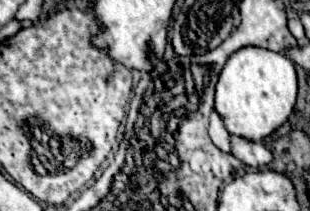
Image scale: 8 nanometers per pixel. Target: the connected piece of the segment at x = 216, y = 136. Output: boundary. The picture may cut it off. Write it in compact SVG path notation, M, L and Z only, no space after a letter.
M213 110L213 114L211 114L209 118L208 133L212 142L217 146L217 148L219 148L219 150L231 154L229 132L225 130L225 126L223 126L223 122L221 122L221 118L219 118L219 114L217 114L215 110Z

